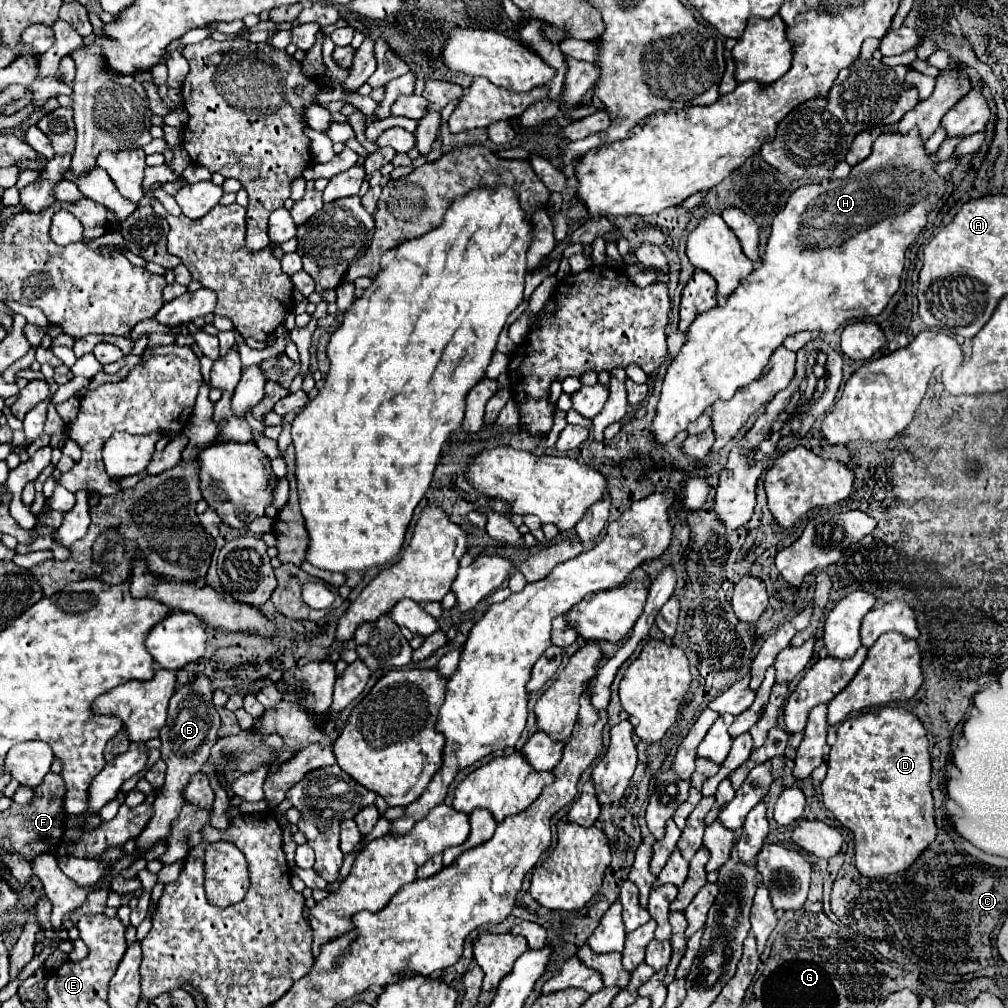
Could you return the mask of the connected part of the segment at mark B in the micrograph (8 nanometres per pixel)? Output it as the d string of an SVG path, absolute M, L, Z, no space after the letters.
M197 675L191 679L189 685L181 687L169 703L169 713L167 713L167 723L165 729L159 733L159 739L163 743L161 747L161 759L167 763L167 775L165 775L165 785L161 795L155 799L153 807L155 807L155 815L151 819L151 823L143 829L143 833L137 837L137 845L135 851L129 857L123 857L121 861L125 865L137 861L139 857L145 857L147 851L151 851L155 845L159 843L169 843L169 835L171 835L171 823L179 817L179 811L183 807L183 799L179 799L179 791L183 787L183 783L187 783L187 779L195 773L201 771L201 765L209 759L209 751L217 741L217 731L219 731L219 713L213 707L213 689L211 689L211 681L205 675Z

